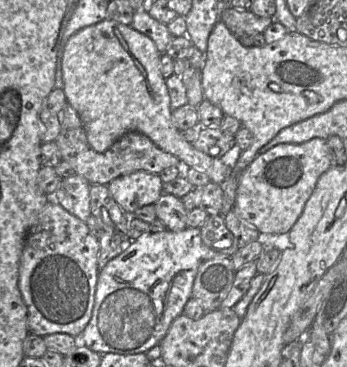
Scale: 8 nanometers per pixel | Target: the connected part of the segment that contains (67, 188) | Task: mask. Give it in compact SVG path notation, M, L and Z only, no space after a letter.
M74 174L62 179L53 195L46 196L86 223L91 216L90 186L83 176Z

